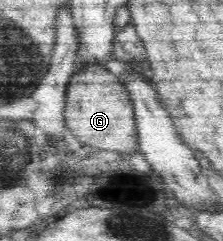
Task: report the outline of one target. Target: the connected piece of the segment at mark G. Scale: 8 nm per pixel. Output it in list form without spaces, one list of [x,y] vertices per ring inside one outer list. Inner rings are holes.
[[[87,61],[73,69],[65,85],[63,120],[80,144],[94,149],[133,156],[138,147],[138,137],[127,88],[117,75],[99,61]]]

